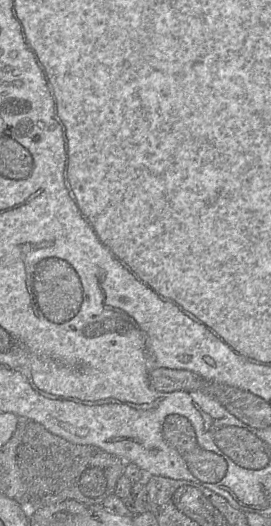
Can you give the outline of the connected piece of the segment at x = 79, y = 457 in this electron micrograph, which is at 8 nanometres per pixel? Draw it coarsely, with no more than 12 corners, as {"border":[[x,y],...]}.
{"border":[[24,422],[27,509],[101,505],[125,463]]}

